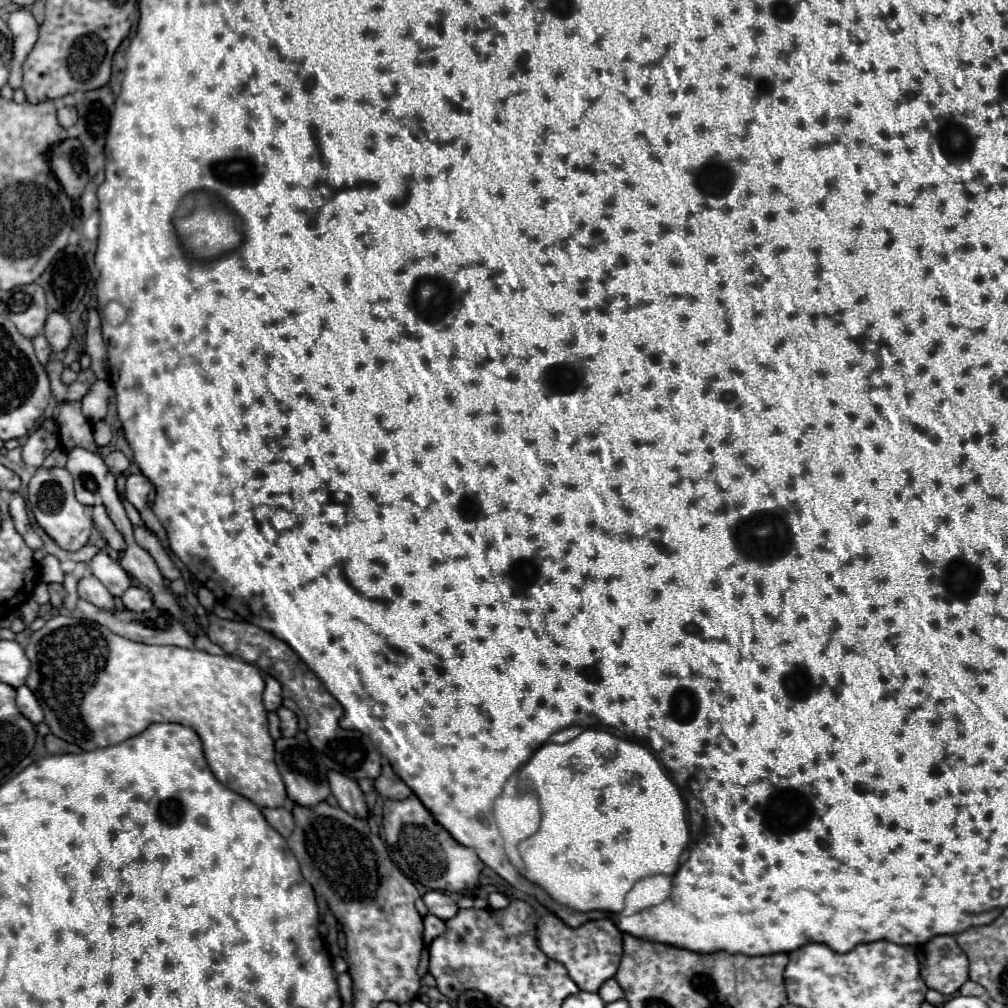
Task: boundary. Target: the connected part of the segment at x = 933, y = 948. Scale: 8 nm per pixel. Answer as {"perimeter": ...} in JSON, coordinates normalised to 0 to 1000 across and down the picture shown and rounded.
{"perimeter":[[[944,928],[925,930],[919,938],[911,939],[911,953],[913,953],[913,967],[921,977],[921,981],[933,983],[937,987],[944,987],[952,981],[954,975],[960,973],[960,949]]]}

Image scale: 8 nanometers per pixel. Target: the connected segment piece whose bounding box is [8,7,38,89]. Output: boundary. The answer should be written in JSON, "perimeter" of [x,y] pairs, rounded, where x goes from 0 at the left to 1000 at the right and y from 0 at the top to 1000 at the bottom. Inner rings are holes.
{"perimeter":[[[20,7],[10,13],[8,27],[12,29],[14,35],[14,59],[12,59],[12,72],[8,84],[12,88],[18,88],[22,84],[22,61],[24,57],[32,51],[32,45],[38,39],[38,23],[30,9]]]}

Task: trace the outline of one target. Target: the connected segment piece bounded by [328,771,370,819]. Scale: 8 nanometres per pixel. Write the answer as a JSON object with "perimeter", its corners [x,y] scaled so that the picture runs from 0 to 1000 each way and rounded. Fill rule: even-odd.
{"perimeter":[[[333,765],[325,767],[325,775],[329,779],[329,789],[337,797],[337,803],[341,803],[343,807],[347,807],[351,811],[365,813],[367,803],[365,803],[361,787],[357,785],[353,775],[349,775],[347,771],[341,771],[339,767],[333,767]]]}

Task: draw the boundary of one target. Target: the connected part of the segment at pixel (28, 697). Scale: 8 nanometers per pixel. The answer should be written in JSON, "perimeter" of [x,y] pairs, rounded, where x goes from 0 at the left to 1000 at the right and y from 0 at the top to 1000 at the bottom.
{"perimeter":[[[22,680],[20,684],[16,684],[16,699],[18,699],[20,707],[24,707],[24,711],[28,711],[34,719],[38,719],[38,717],[44,715],[44,707],[42,707],[42,703],[40,703],[34,688],[26,680]]]}

